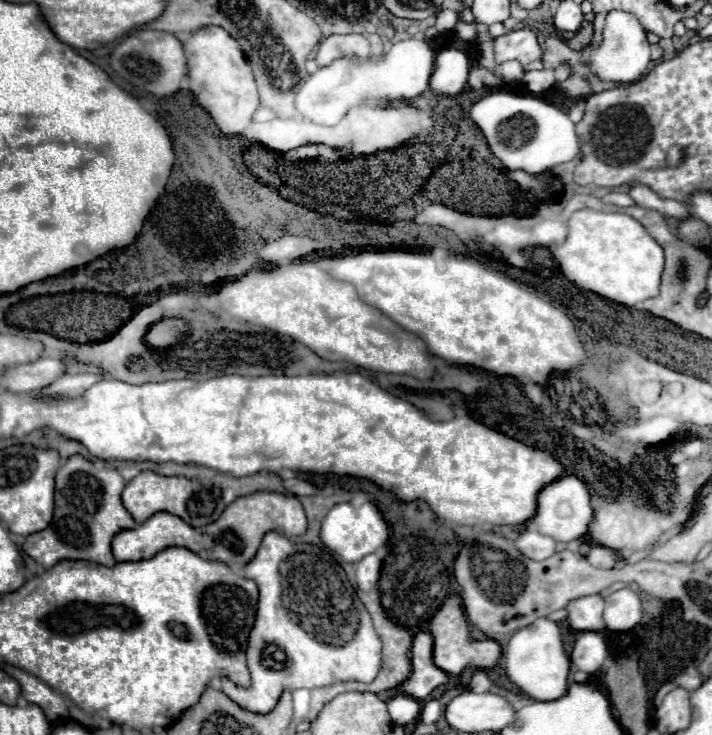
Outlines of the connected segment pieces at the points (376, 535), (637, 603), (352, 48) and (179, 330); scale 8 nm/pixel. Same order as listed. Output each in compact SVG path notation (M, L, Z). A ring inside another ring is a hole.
M345 490L360 494L360 496L356 496L354 502L339 502L326 514L326 518L322 520L320 540L324 546L334 550L344 562L360 562L366 554L372 554L380 546L384 546L384 542L388 540L388 524L384 522L378 508L372 504L363 491Z
M622 588L606 596L604 622L612 632L632 630L642 618L642 600L632 588Z
M342 34L328 36L320 42L316 52L318 66L330 66L336 58L352 56L352 58L370 58L370 44L362 34Z
M164 318L162 322L154 324L148 330L146 342L154 348L170 348L170 346L178 346L182 336L186 336L186 320Z

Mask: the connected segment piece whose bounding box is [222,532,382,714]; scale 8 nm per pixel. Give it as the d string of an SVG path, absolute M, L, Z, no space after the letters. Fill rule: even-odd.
M266 534L262 546L250 562L244 566L244 576L254 580L260 588L256 622L248 638L248 668L252 676L250 688L236 688L228 678L222 678L222 692L234 700L240 708L254 714L268 714L276 708L284 690L298 688L324 688L336 682L372 682L382 666L382 644L374 632L370 614L360 604L352 584L348 582L340 564L326 548L312 544L292 544L282 534ZM276 648L282 648L286 656L276 656Z

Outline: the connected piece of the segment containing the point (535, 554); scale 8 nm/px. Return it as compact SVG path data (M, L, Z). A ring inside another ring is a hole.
M522 532L514 542L518 550L530 560L546 560L556 552L556 540L540 532Z

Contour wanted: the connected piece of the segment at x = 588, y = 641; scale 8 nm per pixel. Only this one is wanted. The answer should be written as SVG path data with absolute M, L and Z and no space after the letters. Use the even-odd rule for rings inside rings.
M586 632L578 634L578 640L572 650L572 670L582 670L588 674L594 674L600 670L602 662L606 658L606 642L598 632Z

